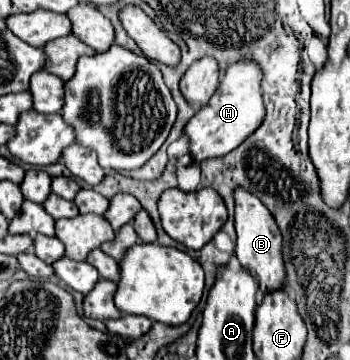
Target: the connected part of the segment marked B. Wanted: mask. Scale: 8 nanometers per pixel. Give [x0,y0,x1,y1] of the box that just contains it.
[234,187,284,293]

